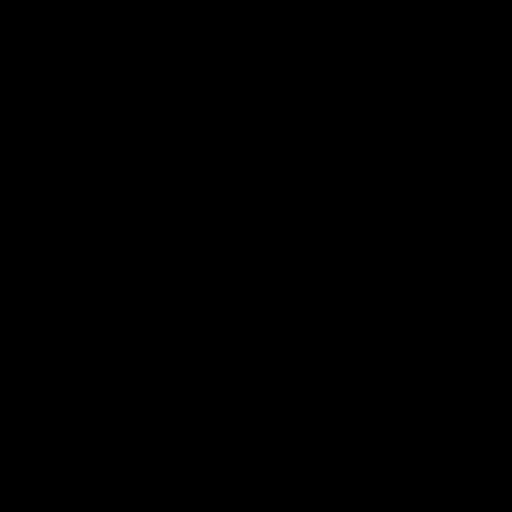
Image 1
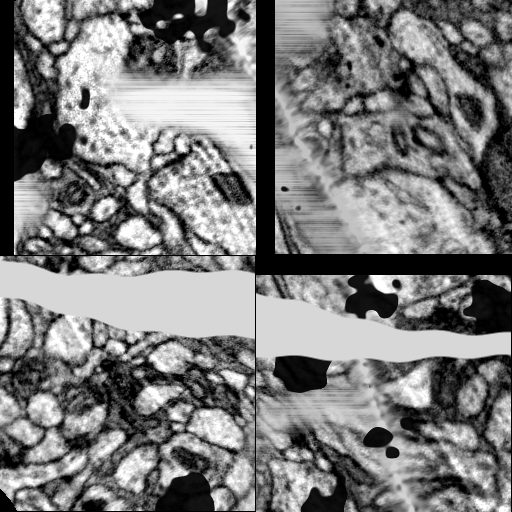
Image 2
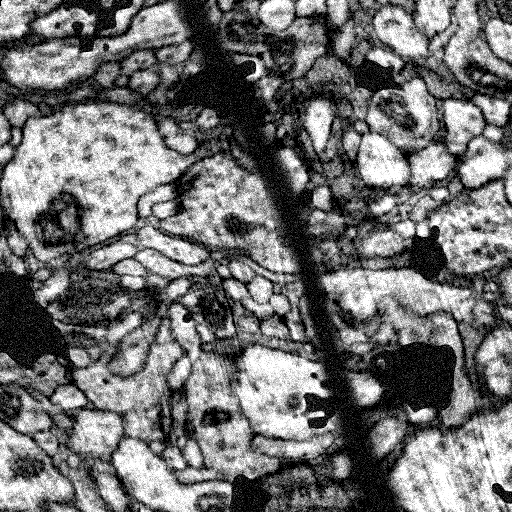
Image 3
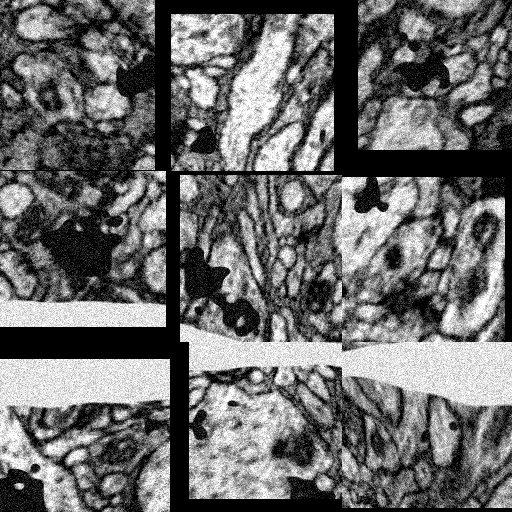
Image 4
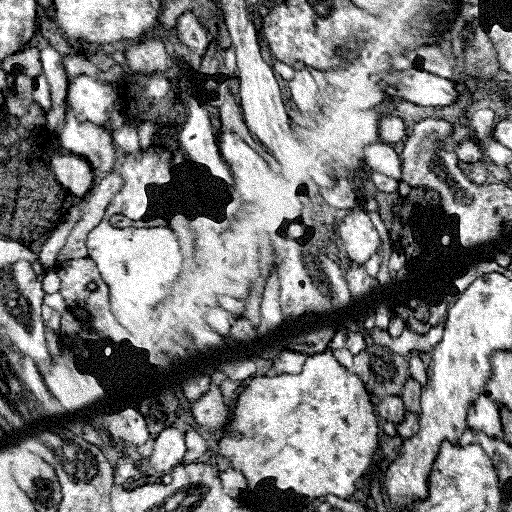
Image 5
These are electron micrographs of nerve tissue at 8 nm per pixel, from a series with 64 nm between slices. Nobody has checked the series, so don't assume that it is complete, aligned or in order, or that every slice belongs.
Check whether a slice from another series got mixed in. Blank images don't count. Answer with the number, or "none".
none

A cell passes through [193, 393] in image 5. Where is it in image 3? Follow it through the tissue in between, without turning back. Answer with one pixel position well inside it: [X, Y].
[128, 268]

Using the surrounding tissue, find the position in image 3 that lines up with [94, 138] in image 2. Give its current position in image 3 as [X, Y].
[121, 134]

